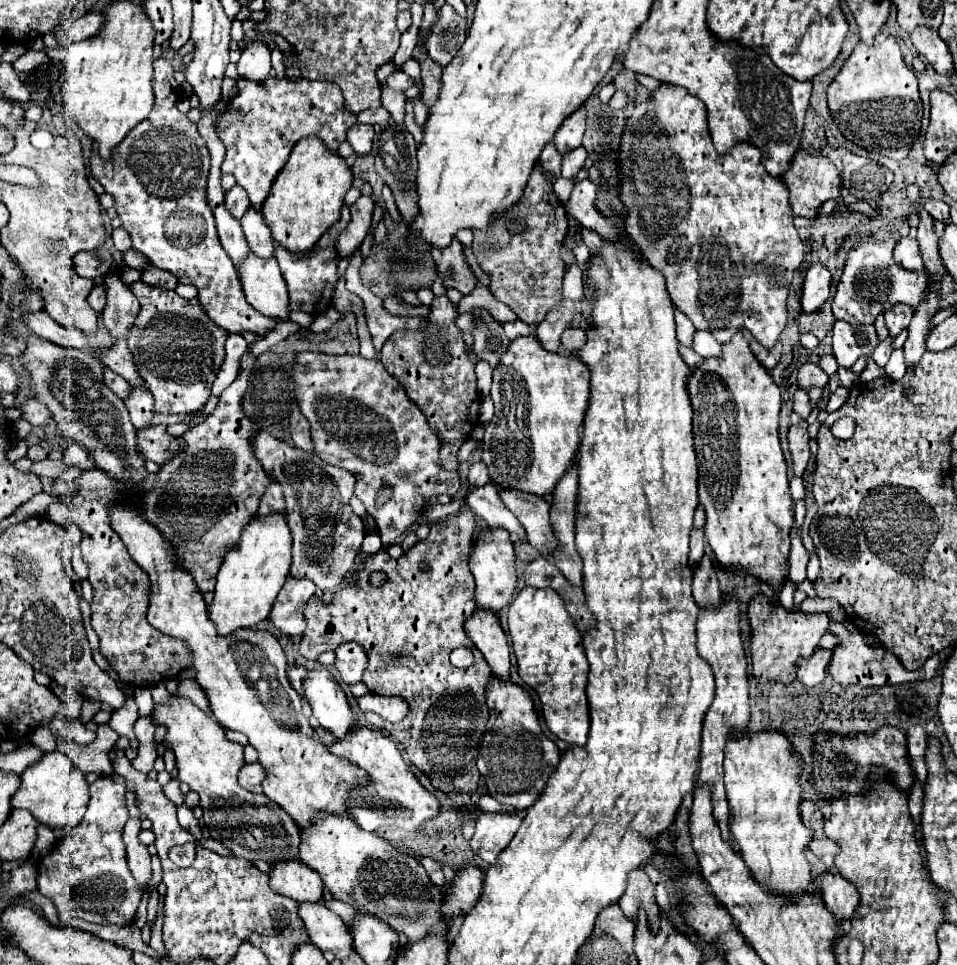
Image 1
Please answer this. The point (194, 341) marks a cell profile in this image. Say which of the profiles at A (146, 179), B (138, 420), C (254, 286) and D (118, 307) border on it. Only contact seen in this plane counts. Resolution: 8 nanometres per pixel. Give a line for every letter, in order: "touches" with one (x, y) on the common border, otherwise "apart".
A: touches (210, 318)
B: touches (153, 400)
C: apart
D: touches (138, 312)

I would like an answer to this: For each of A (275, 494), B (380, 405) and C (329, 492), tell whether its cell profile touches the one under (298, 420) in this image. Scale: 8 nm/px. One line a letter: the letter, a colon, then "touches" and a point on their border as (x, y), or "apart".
A: apart
B: touches (308, 423)
C: touches (300, 448)

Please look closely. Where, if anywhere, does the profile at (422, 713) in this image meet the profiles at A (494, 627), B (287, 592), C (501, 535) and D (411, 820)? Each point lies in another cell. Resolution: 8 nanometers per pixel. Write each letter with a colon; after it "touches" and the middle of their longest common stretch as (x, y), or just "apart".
A: touches (475, 645)
B: touches (303, 614)
C: touches (472, 574)
D: touches (399, 746)

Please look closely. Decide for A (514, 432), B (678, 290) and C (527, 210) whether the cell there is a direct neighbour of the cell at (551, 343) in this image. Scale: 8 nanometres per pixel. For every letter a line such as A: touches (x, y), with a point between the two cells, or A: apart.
A: touches (544, 347)
B: apart
C: touches (547, 313)

